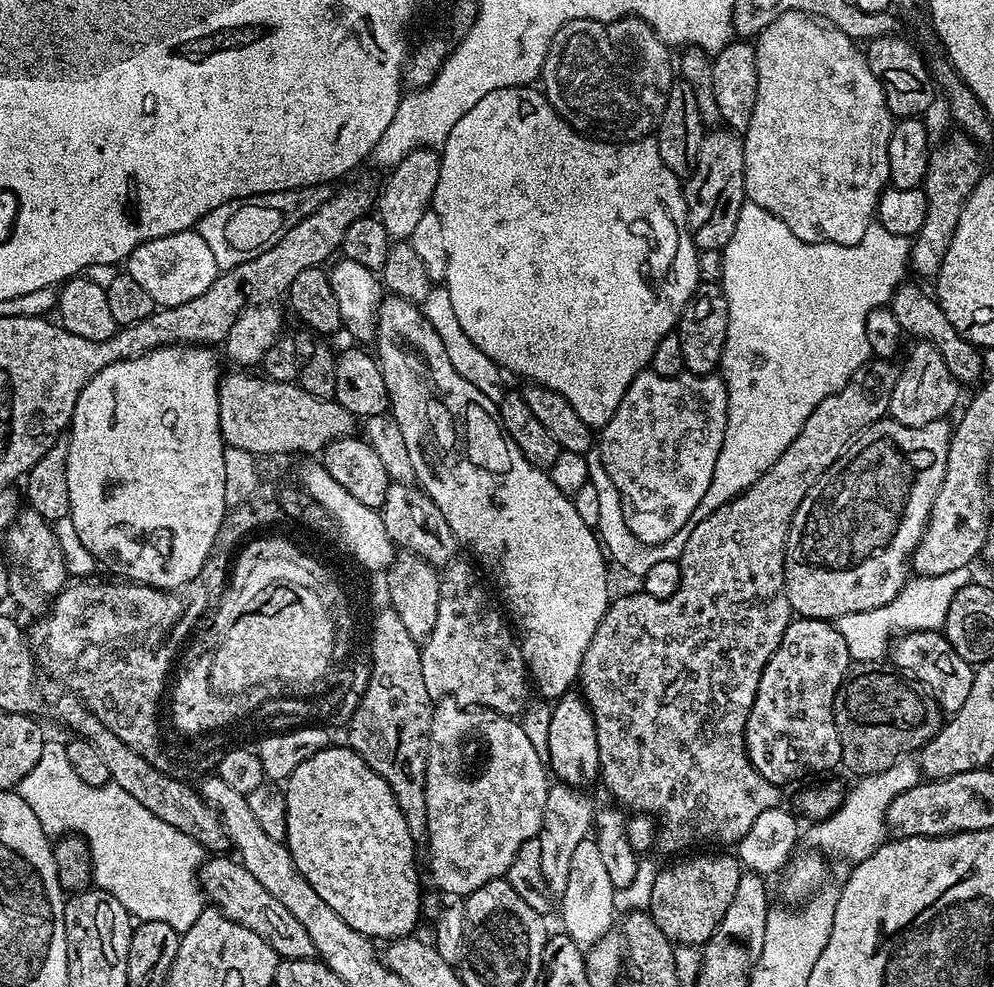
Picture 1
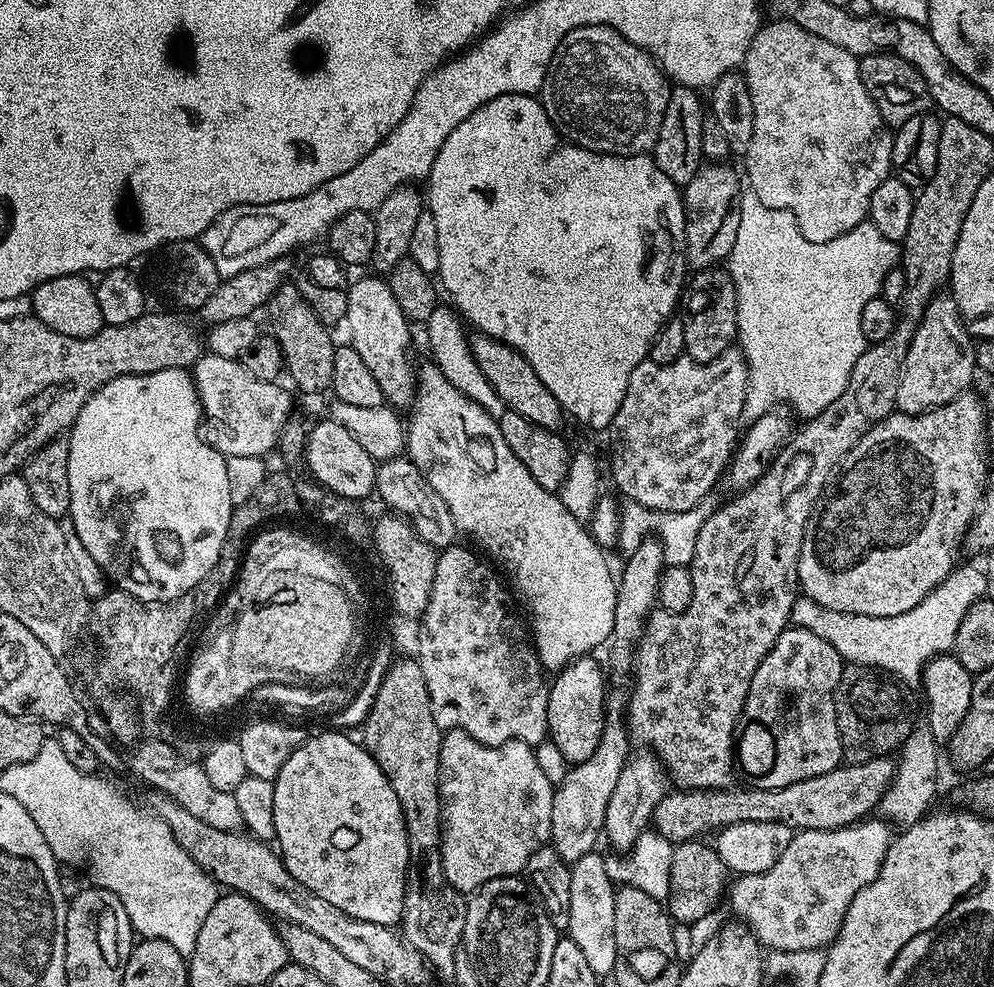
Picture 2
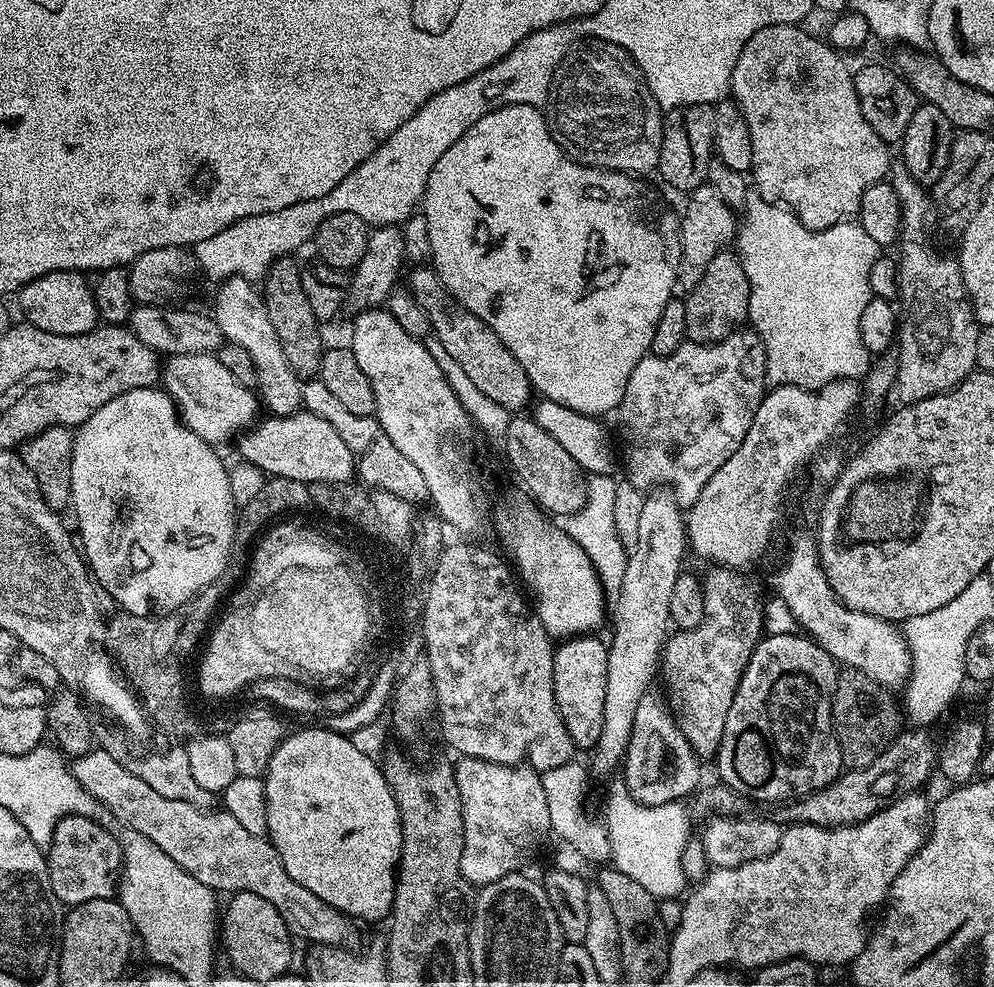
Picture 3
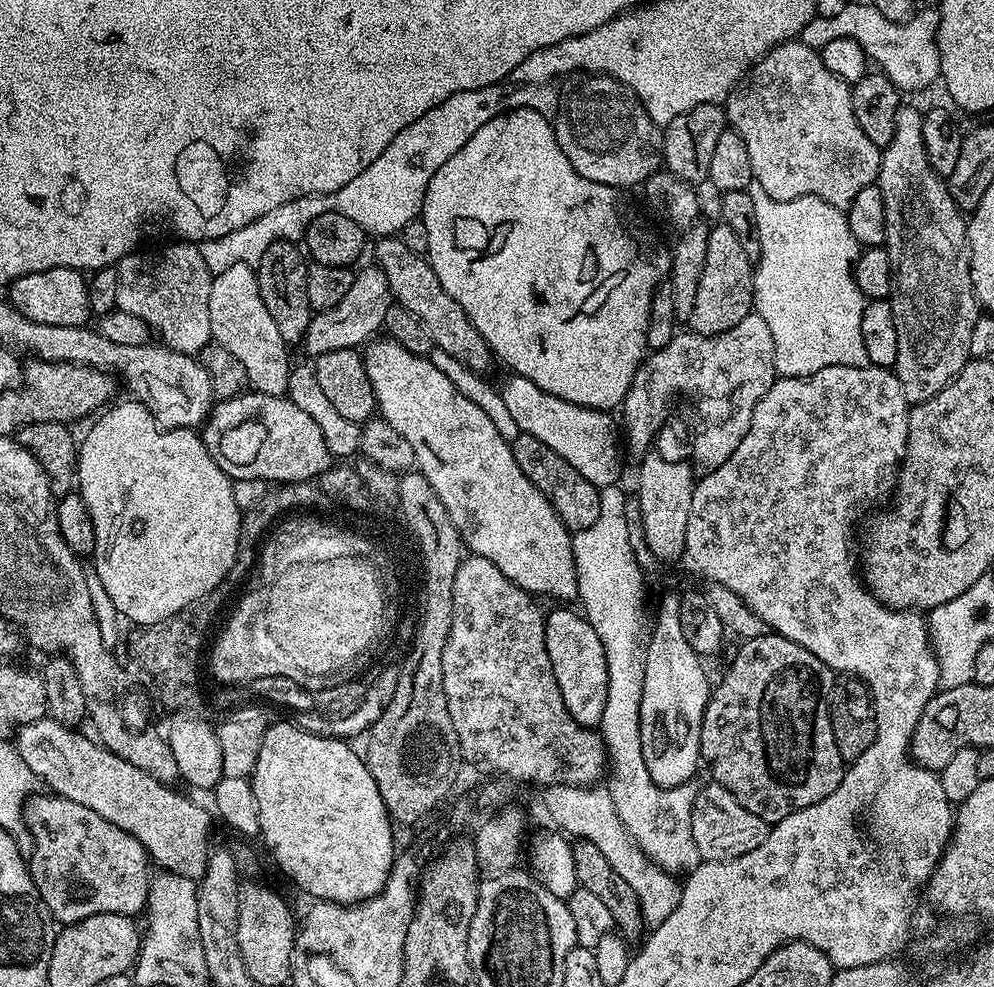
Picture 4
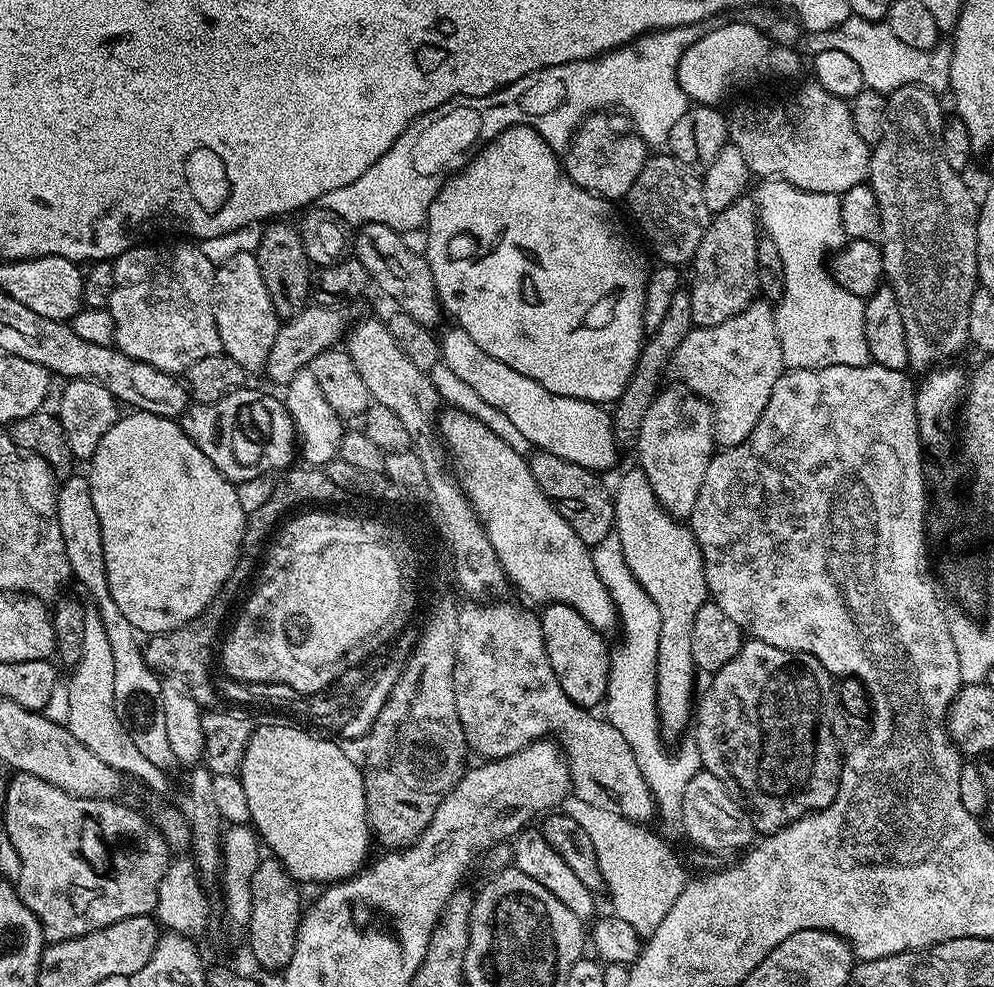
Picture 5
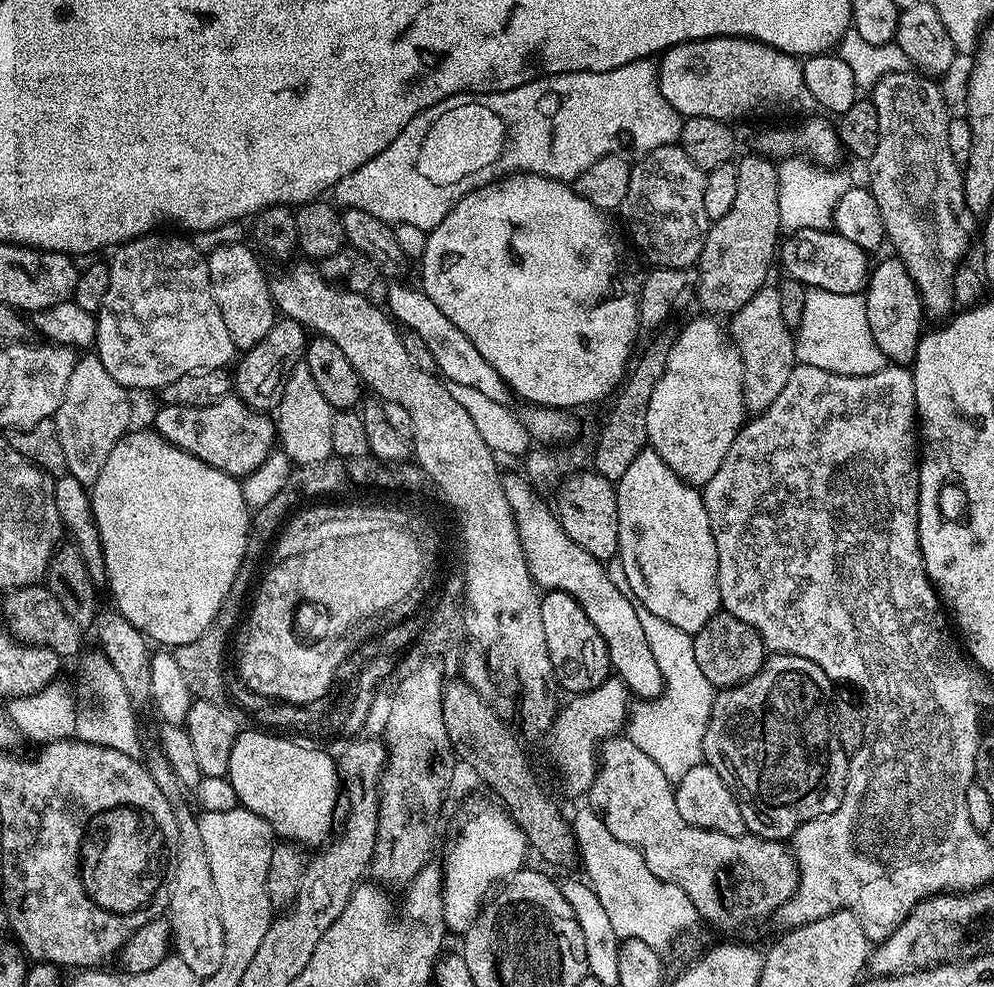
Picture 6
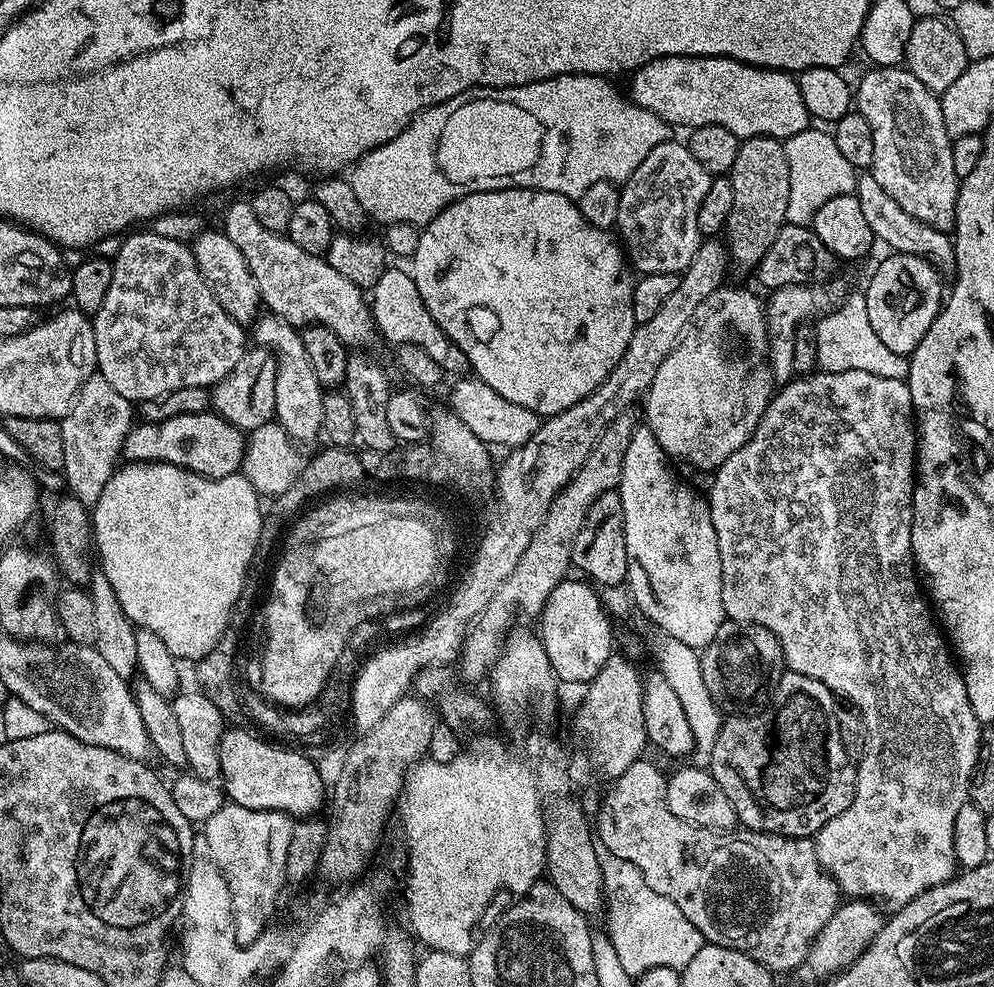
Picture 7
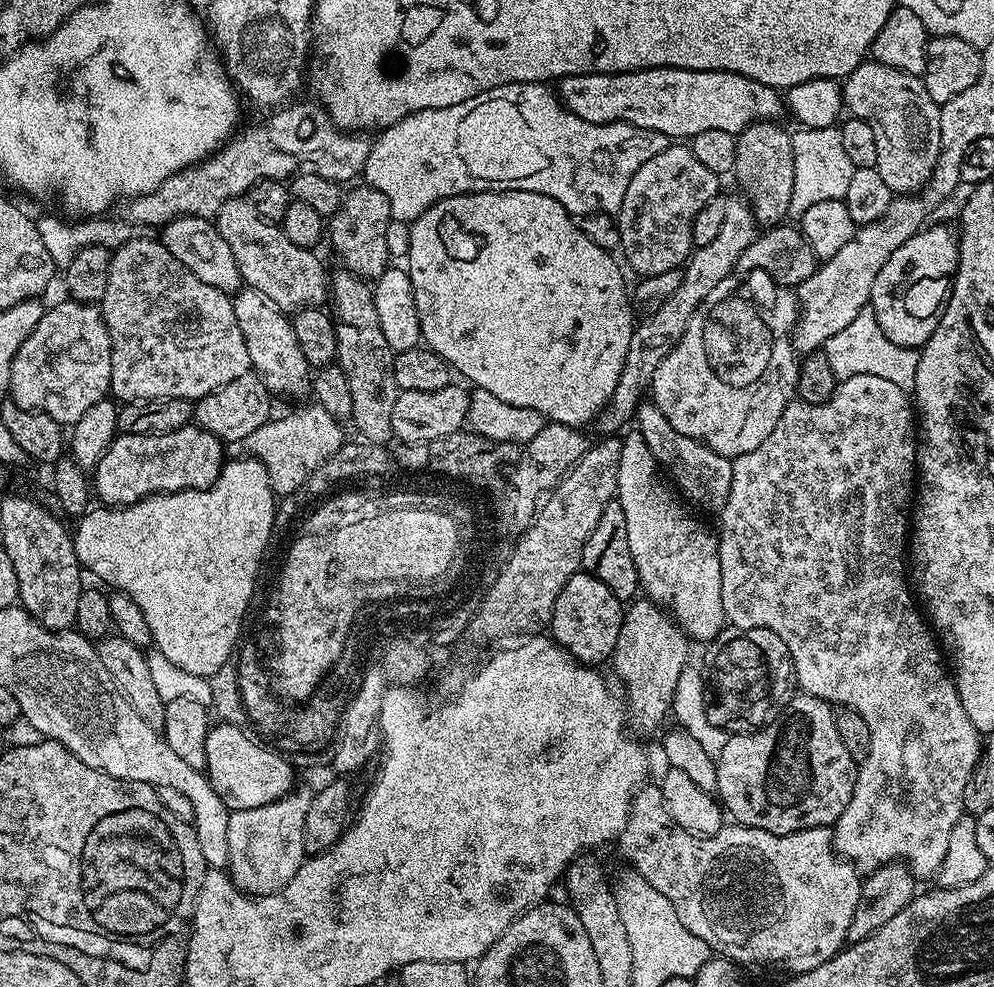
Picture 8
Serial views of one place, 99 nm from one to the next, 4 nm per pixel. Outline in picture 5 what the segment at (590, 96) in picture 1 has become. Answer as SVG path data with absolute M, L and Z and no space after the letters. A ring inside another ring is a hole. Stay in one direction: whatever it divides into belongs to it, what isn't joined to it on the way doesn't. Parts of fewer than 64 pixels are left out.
M593 114L581 120L562 163L575 184L605 200L620 202L627 197L630 186L634 186L634 178L638 178L638 173L648 160L650 148L635 134L619 136L604 116L607 115Z

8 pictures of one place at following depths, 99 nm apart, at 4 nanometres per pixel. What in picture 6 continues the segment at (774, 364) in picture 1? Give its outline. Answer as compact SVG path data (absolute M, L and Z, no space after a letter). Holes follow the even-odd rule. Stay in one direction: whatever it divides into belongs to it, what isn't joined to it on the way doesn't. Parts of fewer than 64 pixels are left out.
M789 156L776 164L778 174L778 214L780 227L789 233L803 228L832 228L834 206L838 206L838 198L853 187L851 180L844 172L831 172L828 166L821 166L803 156ZM813 288L805 291L806 304L802 306L801 324L794 329L797 361L806 366L818 366L818 370L826 370L843 376L865 376L878 374L889 367L890 361L878 350L878 342L874 342L874 334L870 334L870 322L866 322L866 302L863 295L843 296L830 294L826 290Z

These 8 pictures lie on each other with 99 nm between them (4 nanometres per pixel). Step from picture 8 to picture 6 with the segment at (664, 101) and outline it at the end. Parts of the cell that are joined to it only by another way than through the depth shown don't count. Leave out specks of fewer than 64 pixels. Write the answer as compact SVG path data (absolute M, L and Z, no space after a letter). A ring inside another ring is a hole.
M741 36L687 40L685 44L667 48L659 57L660 93L685 118L701 116L725 122L755 112L776 112L791 104L813 107L801 65L795 56Z

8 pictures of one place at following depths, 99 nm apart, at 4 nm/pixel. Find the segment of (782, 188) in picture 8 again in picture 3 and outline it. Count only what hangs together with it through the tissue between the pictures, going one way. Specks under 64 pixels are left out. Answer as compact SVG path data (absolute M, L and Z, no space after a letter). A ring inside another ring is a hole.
M735 251L719 252L706 266L706 274L702 274L702 282L687 293L684 300L686 306L686 334L693 344L717 344L730 334L741 331L745 327L750 306L750 282L746 278L746 270L742 266L739 255Z

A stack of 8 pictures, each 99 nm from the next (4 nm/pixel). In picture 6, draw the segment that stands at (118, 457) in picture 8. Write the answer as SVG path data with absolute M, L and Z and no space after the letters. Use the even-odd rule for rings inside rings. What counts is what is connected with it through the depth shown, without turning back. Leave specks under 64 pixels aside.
M232 394L225 400L201 408L164 404L156 412L154 430L159 436L166 438L166 442L237 478L243 478L258 466L262 466L278 440L273 417L263 412L255 412Z

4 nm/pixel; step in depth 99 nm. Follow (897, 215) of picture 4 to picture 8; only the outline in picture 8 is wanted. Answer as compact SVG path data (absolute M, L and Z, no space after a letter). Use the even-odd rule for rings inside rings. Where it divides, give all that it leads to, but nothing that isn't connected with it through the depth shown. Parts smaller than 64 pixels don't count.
M865 62L843 77L842 89L844 108L855 119L870 122L870 130L874 130L874 139L878 145L876 169L878 174L882 174L882 182L890 186L893 194L919 193L932 177L940 153L940 105L932 101L930 94L926 94L923 79L885 64Z

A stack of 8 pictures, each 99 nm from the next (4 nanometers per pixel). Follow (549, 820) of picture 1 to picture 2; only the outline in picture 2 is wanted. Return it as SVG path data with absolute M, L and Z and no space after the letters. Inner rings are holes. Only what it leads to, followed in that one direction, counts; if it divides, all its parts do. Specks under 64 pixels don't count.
M609 699L606 704L604 729L598 742L598 750L586 758L586 762L573 764L560 784L555 785L552 794L552 813L550 814L550 846L563 860L573 862L582 858L597 847L596 839L601 839L606 818L606 806L614 786L624 769L624 762L630 755L630 737L622 715L622 704Z

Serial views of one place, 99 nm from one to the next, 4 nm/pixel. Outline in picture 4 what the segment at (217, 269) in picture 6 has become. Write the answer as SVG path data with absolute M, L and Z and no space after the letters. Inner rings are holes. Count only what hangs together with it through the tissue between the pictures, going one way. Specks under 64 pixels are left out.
M235 264L213 275L210 286L210 330L213 341L230 350L230 354L242 362L251 391L271 396L287 393L288 379L293 369L293 365L288 364L290 348L284 343L282 334L278 334L278 326L274 318L270 318L266 302L262 302L253 265Z

